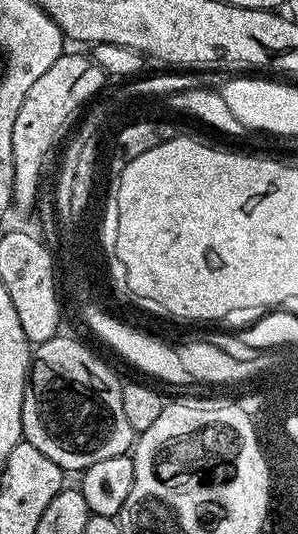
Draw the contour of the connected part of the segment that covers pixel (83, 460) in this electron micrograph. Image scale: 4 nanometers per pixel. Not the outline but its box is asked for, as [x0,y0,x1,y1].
[22,337,136,472]

